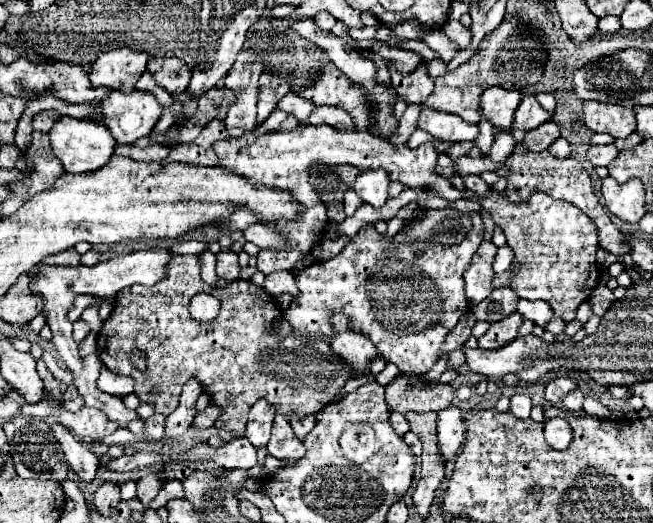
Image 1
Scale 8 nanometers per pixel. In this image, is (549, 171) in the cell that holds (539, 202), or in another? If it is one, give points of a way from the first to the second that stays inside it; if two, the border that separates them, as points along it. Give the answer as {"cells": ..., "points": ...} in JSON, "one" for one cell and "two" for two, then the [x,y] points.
{"cells":"two","points":[[504,192],[507,199],[513,203],[526,201],[534,192],[543,192],[550,198],[571,202],[592,220]]}

